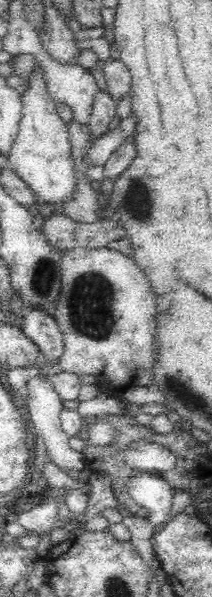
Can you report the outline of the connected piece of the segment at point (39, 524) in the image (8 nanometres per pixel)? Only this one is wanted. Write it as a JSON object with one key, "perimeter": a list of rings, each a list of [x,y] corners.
{"perimeter":[[[46,486],[43,490],[43,502],[30,510],[18,514],[17,522],[28,533],[40,534],[41,540],[36,547],[36,553],[41,559],[46,556],[46,548],[50,548],[51,540],[48,534],[56,527],[58,508],[65,504],[65,494],[72,488]]]}

